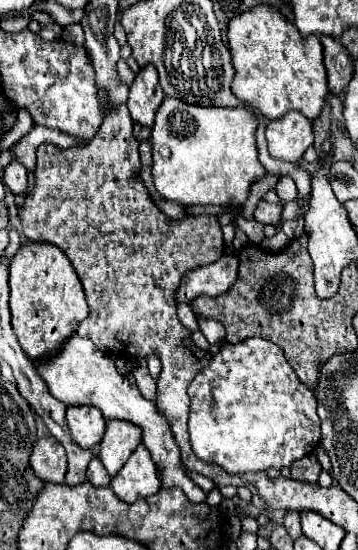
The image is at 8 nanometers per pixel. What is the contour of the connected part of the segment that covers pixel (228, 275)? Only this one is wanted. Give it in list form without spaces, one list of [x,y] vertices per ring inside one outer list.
[[[225,254],[213,264],[195,268],[185,274],[183,284],[179,286],[177,302],[187,302],[195,296],[221,296],[237,280],[239,260],[235,254]]]

